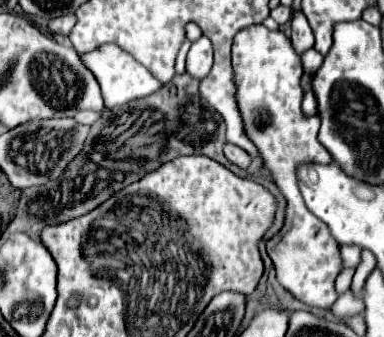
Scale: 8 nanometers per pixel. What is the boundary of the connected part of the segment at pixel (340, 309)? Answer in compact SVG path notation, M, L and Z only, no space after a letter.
M347 291L345 295L339 295L339 299L335 301L331 313L337 319L343 319L343 317L349 317L349 315L355 315L355 313L363 313L363 301L353 297L351 291Z

